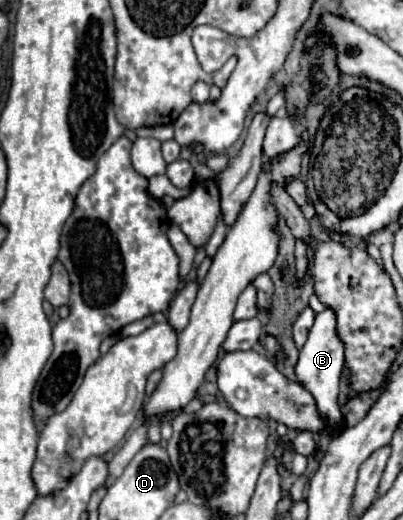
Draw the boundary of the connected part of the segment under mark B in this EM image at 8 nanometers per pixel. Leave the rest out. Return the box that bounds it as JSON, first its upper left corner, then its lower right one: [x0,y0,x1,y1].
[295,308,345,462]

